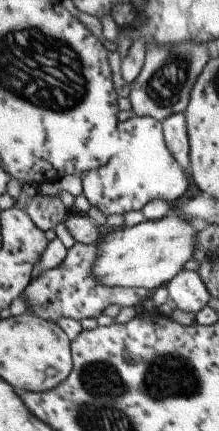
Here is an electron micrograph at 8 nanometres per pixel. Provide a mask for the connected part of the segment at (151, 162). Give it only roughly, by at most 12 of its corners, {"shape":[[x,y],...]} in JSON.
{"shape":[[118,122],[110,162],[80,174],[106,217],[178,200],[188,182],[161,122]]}

